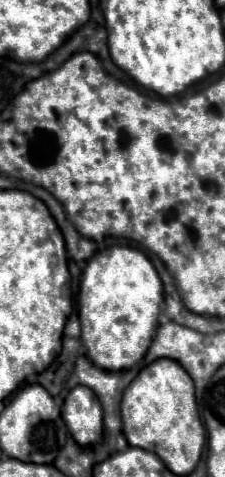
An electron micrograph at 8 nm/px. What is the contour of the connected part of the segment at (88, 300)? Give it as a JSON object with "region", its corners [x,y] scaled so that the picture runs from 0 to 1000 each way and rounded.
{"region":[[[507,514],[422,532],[369,568],[351,606],[360,711],[404,757],[476,778],[538,778],[618,761],[698,694],[716,631],[716,585],[627,526]]]}

